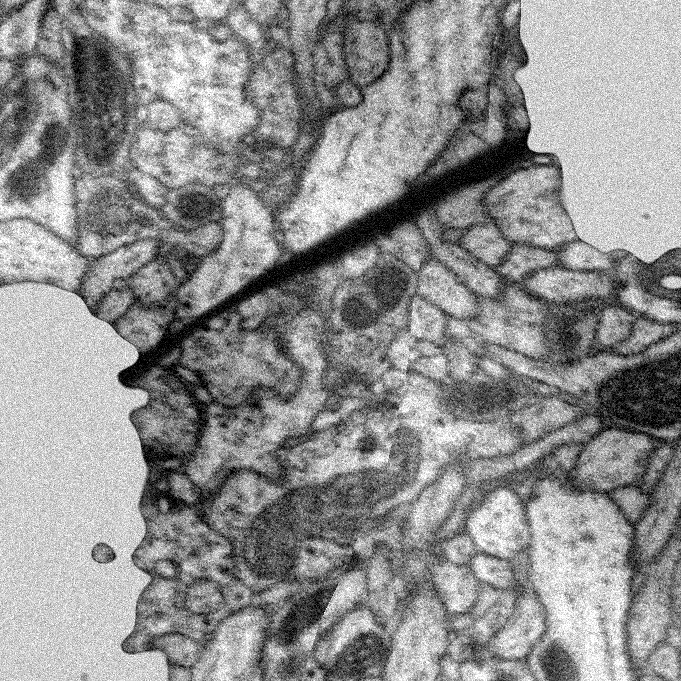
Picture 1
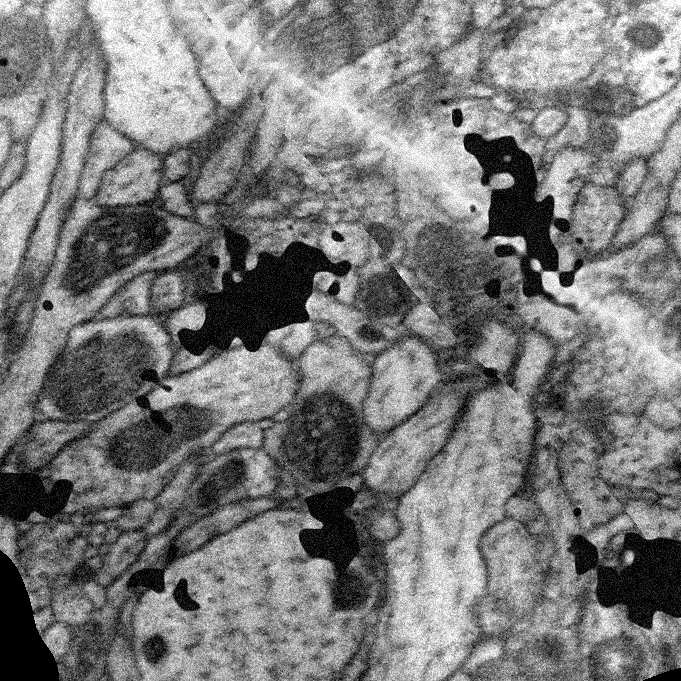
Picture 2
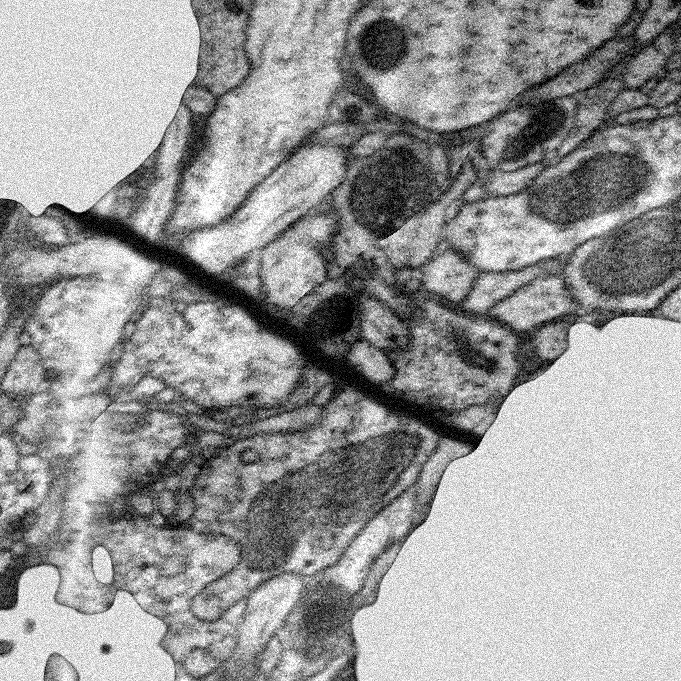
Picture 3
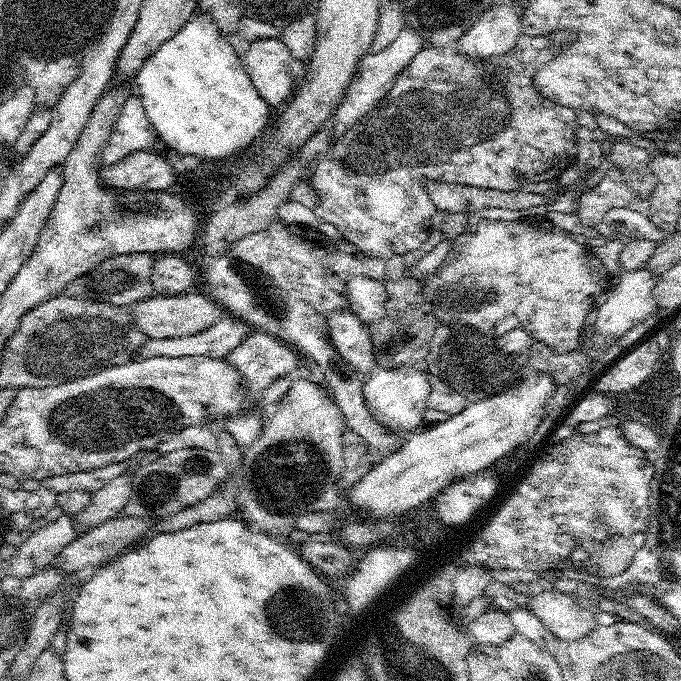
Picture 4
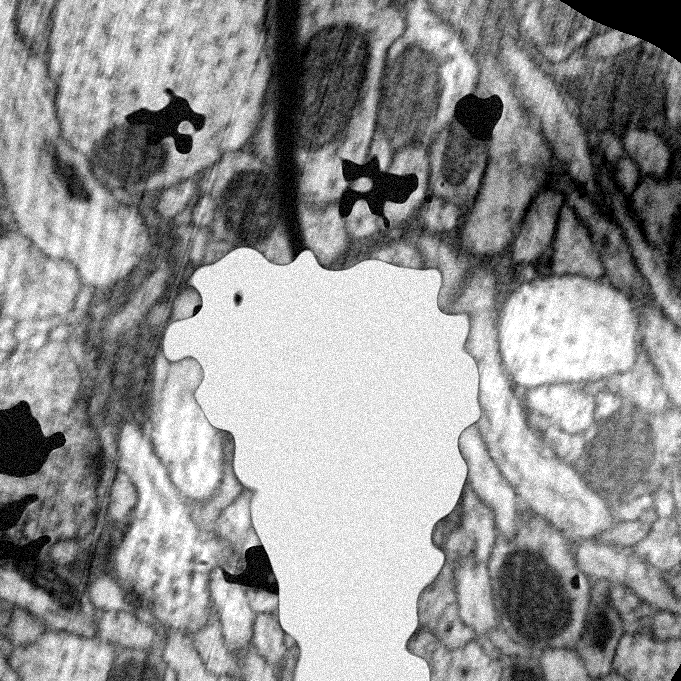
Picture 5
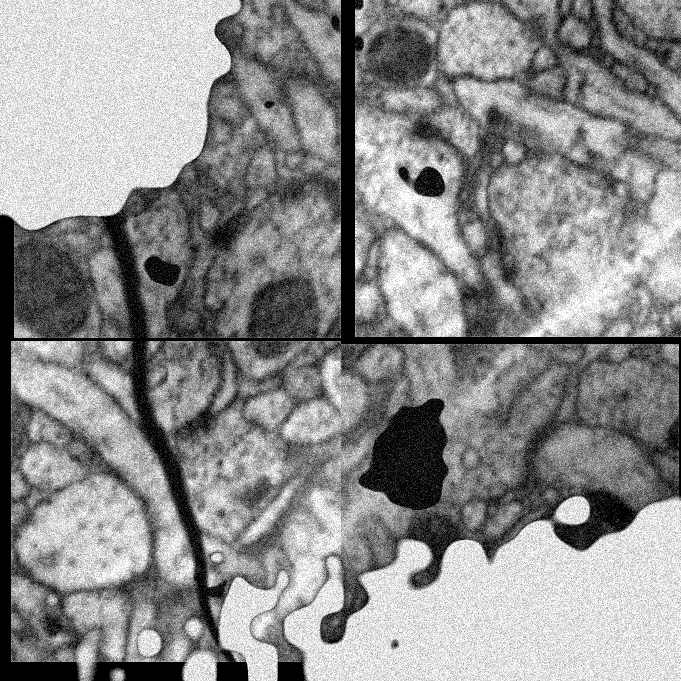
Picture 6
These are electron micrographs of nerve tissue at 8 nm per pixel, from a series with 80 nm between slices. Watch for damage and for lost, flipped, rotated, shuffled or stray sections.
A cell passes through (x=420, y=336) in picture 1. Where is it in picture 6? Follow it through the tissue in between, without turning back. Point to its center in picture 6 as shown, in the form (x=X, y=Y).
(x=270, y=409)

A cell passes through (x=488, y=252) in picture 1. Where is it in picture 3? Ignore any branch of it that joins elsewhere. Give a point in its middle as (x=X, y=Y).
(x=449, y=275)

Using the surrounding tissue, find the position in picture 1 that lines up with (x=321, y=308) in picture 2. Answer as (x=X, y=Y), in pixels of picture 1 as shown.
(x=455, y=253)

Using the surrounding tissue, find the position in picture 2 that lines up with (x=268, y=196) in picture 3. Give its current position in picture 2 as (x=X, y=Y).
(x=446, y=428)

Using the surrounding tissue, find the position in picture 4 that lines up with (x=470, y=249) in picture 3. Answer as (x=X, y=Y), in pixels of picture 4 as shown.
(x=246, y=380)

